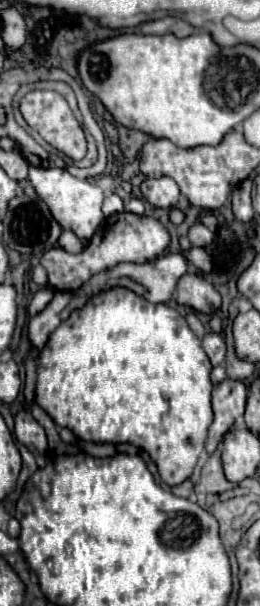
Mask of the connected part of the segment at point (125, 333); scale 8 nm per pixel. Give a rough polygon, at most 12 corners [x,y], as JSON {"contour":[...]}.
{"contour":[[128,288],[48,338],[36,402],[134,444],[164,484],[204,450],[212,364]]}

